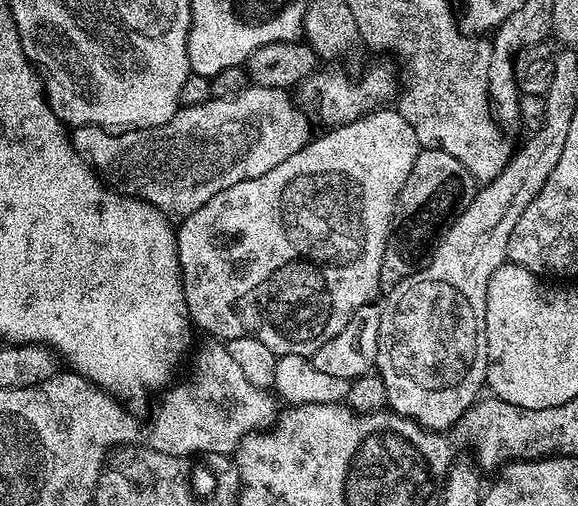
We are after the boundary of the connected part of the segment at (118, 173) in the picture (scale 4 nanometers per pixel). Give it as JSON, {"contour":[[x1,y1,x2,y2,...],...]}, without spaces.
{"contour":[[249,85,236,95,209,97,203,103,181,106,176,115,160,127,124,129,119,134,103,127,76,127,71,132,70,142,77,151,86,153,87,162,109,184,115,185,125,195,144,199,163,215,179,221,202,209,202,205,206,205,210,197,222,193,222,189,230,189,230,185,238,185,238,181,270,173,274,165,286,161,286,157,294,157,298,149,307,145,314,135,308,124,309,116,301,110,297,100,288,95,291,94,283,87]]}

